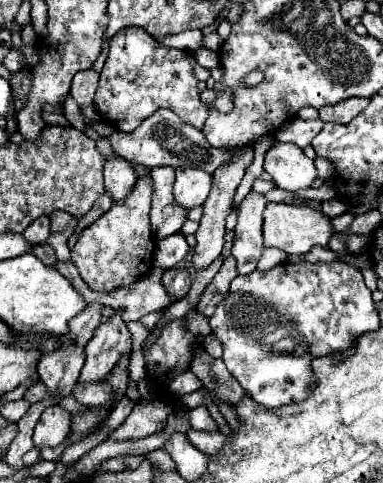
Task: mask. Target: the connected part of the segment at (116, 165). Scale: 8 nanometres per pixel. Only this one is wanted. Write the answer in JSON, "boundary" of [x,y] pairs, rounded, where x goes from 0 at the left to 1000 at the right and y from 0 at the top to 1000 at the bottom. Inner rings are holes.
{"boundary":[[[277,323],[272,381],[277,381],[277,393],[292,402],[298,418],[313,418],[339,402],[339,393],[355,381],[355,369],[360,364],[339,335],[329,335],[313,323]]]}

